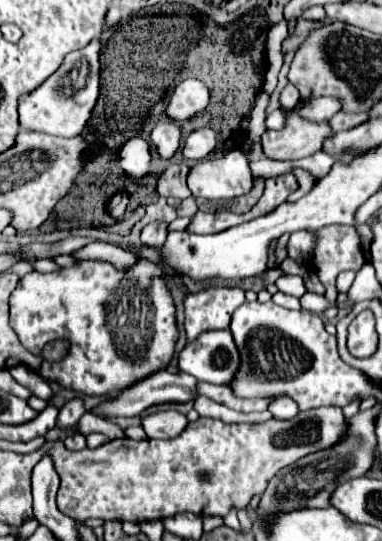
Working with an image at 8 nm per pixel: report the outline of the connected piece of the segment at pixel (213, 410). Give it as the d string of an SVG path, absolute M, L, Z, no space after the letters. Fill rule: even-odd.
M200 396L196 402L194 402L194 410L200 414L200 416L206 416L206 418L216 418L216 420L222 420L226 424L234 424L234 422L266 422L272 418L270 412L252 412L252 414L242 414L242 412L236 412L236 410L230 410L206 396Z

